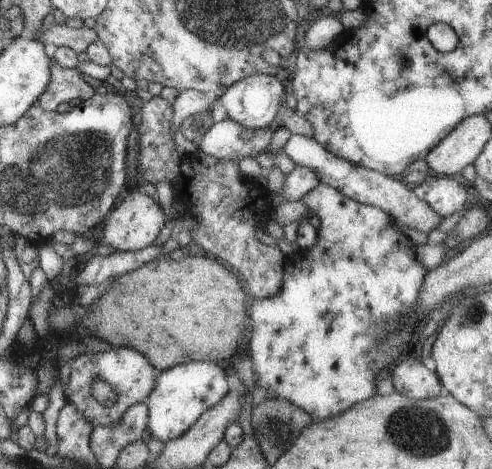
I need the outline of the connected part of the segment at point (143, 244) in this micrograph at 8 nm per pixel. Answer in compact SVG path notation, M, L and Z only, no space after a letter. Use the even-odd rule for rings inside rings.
M133 190L106 218L102 242L112 246L116 251L139 251L152 245L166 222L166 214L152 197L143 195L140 190Z

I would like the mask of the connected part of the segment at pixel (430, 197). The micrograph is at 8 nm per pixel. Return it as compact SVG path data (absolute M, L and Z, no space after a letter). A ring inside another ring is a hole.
M427 176L420 184L412 185L415 195L426 201L443 220L462 209L466 204L466 189L453 177Z

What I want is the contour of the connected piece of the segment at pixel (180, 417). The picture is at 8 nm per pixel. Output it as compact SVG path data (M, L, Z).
M206 361L182 363L161 371L152 392L143 400L147 406L147 430L164 444L181 437L205 410L226 396L230 383L216 363Z

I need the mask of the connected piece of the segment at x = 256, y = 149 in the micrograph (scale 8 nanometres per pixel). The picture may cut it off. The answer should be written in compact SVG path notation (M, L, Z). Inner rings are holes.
M222 115L199 139L199 151L219 161L256 158L270 146L273 131L268 125L251 129Z

